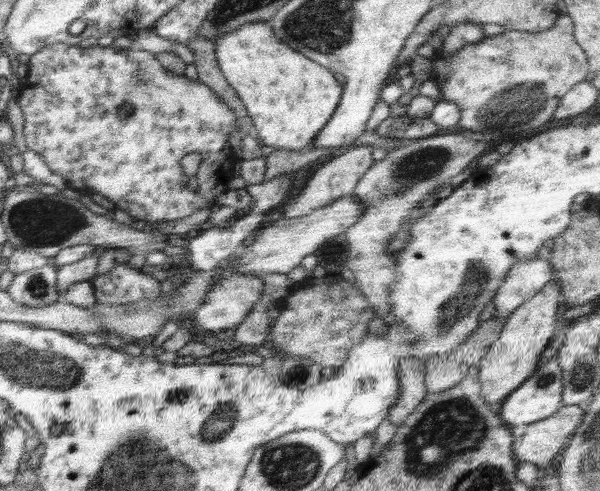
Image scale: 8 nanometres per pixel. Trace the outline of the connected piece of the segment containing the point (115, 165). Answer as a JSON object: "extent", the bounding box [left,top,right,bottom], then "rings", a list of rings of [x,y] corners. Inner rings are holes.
{"extent":[18,43,237,222],"rings":[[[56,43],[45,47],[44,50],[31,56],[28,67],[29,72],[24,81],[21,82],[22,88],[20,89],[18,102],[25,118],[23,133],[25,135],[26,145],[30,153],[40,153],[52,173],[66,179],[67,193],[75,194],[80,197],[99,193],[112,201],[115,207],[121,208],[121,211],[128,217],[153,222],[164,220],[173,221],[190,216],[192,213],[195,213],[197,210],[207,205],[214,205],[217,195],[229,189],[228,183],[235,175],[234,171],[237,167],[236,159],[232,153],[233,149],[229,144],[229,137],[230,133],[234,129],[237,129],[237,117],[235,117],[235,112],[231,111],[229,107],[226,107],[224,103],[217,98],[217,95],[203,83],[199,81],[192,82],[191,79],[185,77],[185,75],[175,76],[167,72],[151,52],[140,49],[131,50],[130,48],[119,49],[113,46],[99,47],[97,45],[82,49],[79,46],[68,46],[64,43]],[[125,105],[131,105],[135,109],[133,109],[131,115],[119,119],[119,117],[117,117],[117,108]],[[190,153],[200,153],[203,158],[201,165],[199,165],[199,170],[197,171],[198,177],[195,177],[197,187],[191,187],[191,185],[189,185],[189,177],[185,175],[185,171],[183,171],[181,165],[179,165],[181,159]]]}

